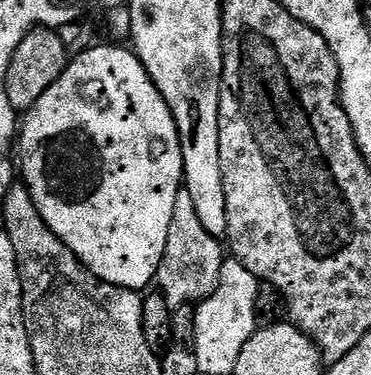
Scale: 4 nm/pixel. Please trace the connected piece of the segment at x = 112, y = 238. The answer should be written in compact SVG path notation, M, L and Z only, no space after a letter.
M116 43L107 44L96 45L93 49L78 54L77 57L75 54L54 83L54 87L50 87L50 91L46 91L46 95L42 95L42 99L38 99L38 103L34 103L34 107L30 107L23 114L22 124L18 129L18 169L22 174L23 184L27 185L34 199L34 207L38 207L46 227L50 227L50 231L54 231L54 235L58 235L58 239L66 243L70 251L74 251L76 258L92 274L106 283L123 289L144 291L149 288L148 284L151 286L155 282L156 272L162 263L162 255L166 251L166 235L170 235L174 199L178 199L178 191L184 180L184 160L176 120L166 99L152 81L152 76L144 70L144 64L131 48L121 47Z

